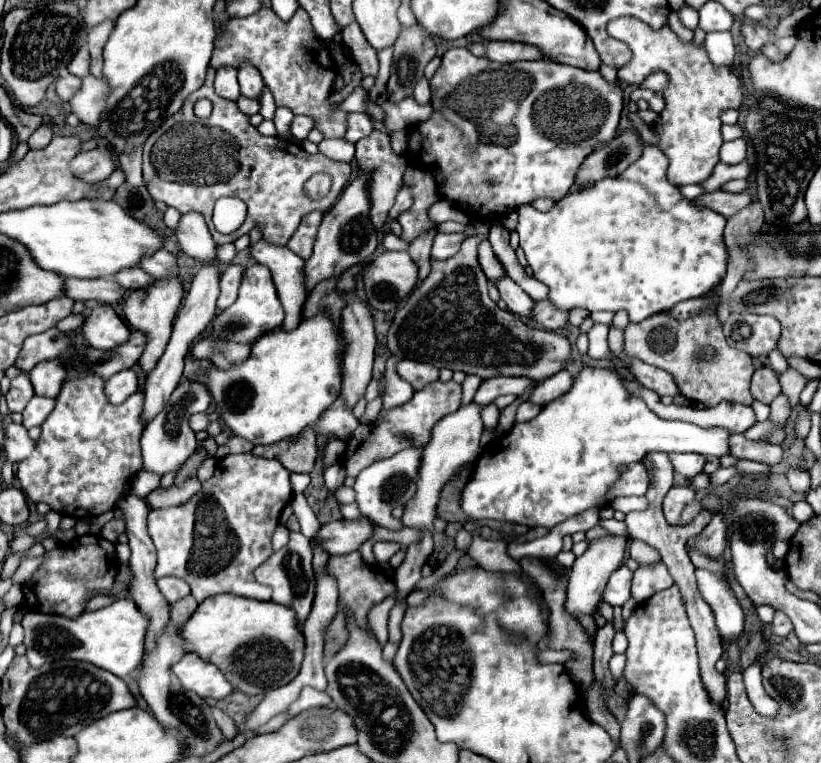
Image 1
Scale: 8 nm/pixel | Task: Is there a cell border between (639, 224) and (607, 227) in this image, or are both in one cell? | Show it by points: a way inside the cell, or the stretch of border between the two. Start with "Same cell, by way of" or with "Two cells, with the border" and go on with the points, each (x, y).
Same cell, by way of (626, 231)

